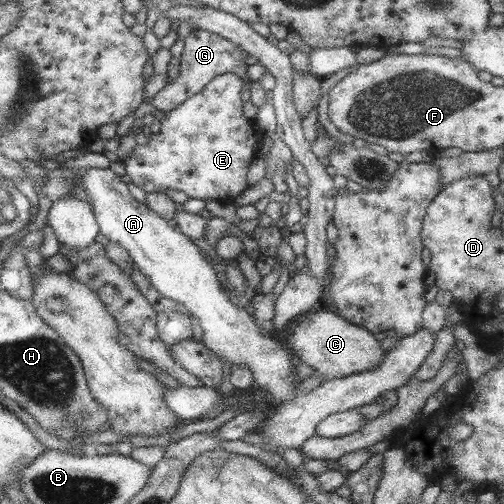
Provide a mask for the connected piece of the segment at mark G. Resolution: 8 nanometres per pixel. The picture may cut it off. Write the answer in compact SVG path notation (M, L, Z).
M192 30L191 33L183 39L183 48L179 57L179 70L177 77L168 85L166 84L151 99L151 104L156 110L166 113L173 110L177 105L187 100L189 96L197 94L213 77L223 73L233 73L242 80L241 100L249 100L249 86L251 80L247 78L244 58L247 52L243 52L237 44L225 40L220 35L203 30Z

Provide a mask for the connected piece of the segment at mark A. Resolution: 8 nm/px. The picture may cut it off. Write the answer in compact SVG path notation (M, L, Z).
M87 168L79 171L79 177L91 201L98 233L105 236L108 242L124 248L134 266L139 268L143 276L147 276L151 286L163 298L175 300L188 314L197 318L203 332L203 346L223 363L231 364L231 368L245 368L252 375L252 388L266 397L270 407L275 408L293 398L302 380L296 376L289 352L273 339L271 333L261 333L244 307L239 308L231 302L221 287L223 280L219 270L203 259L192 239L170 226L145 203L135 201L121 177L108 168Z

